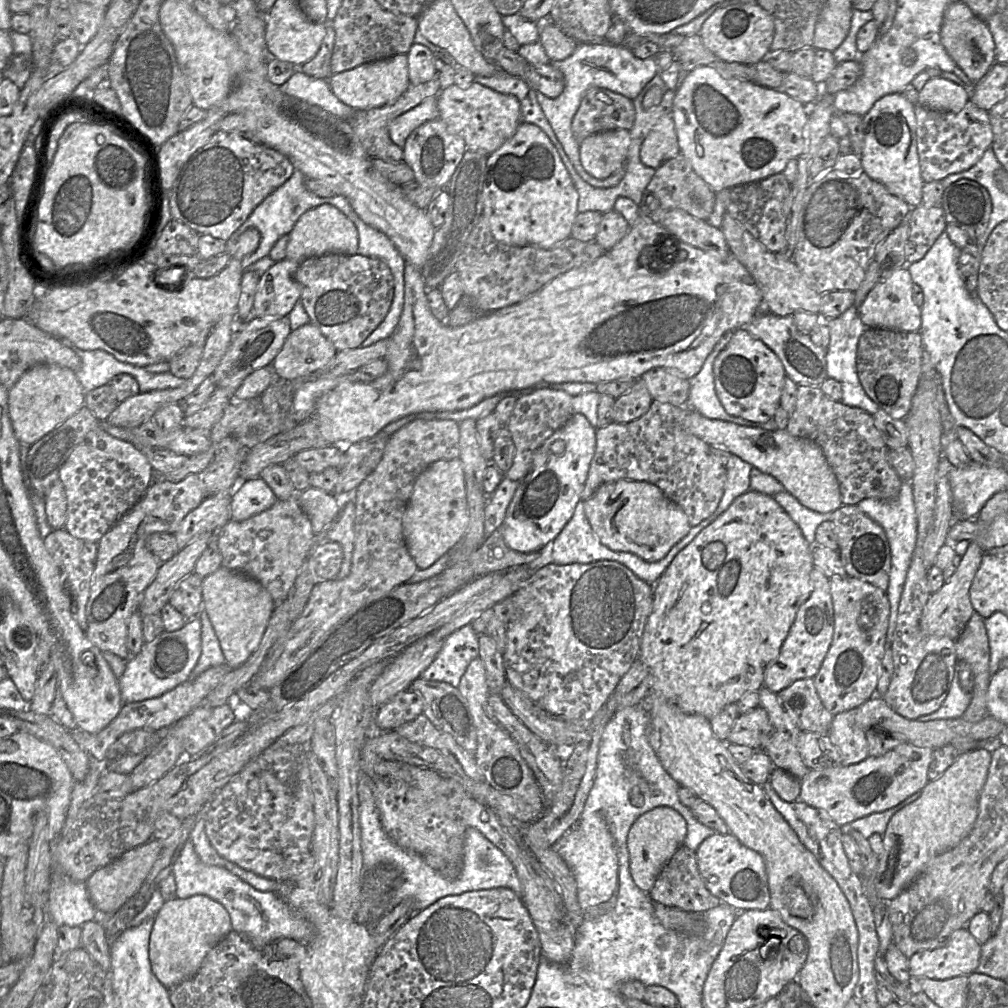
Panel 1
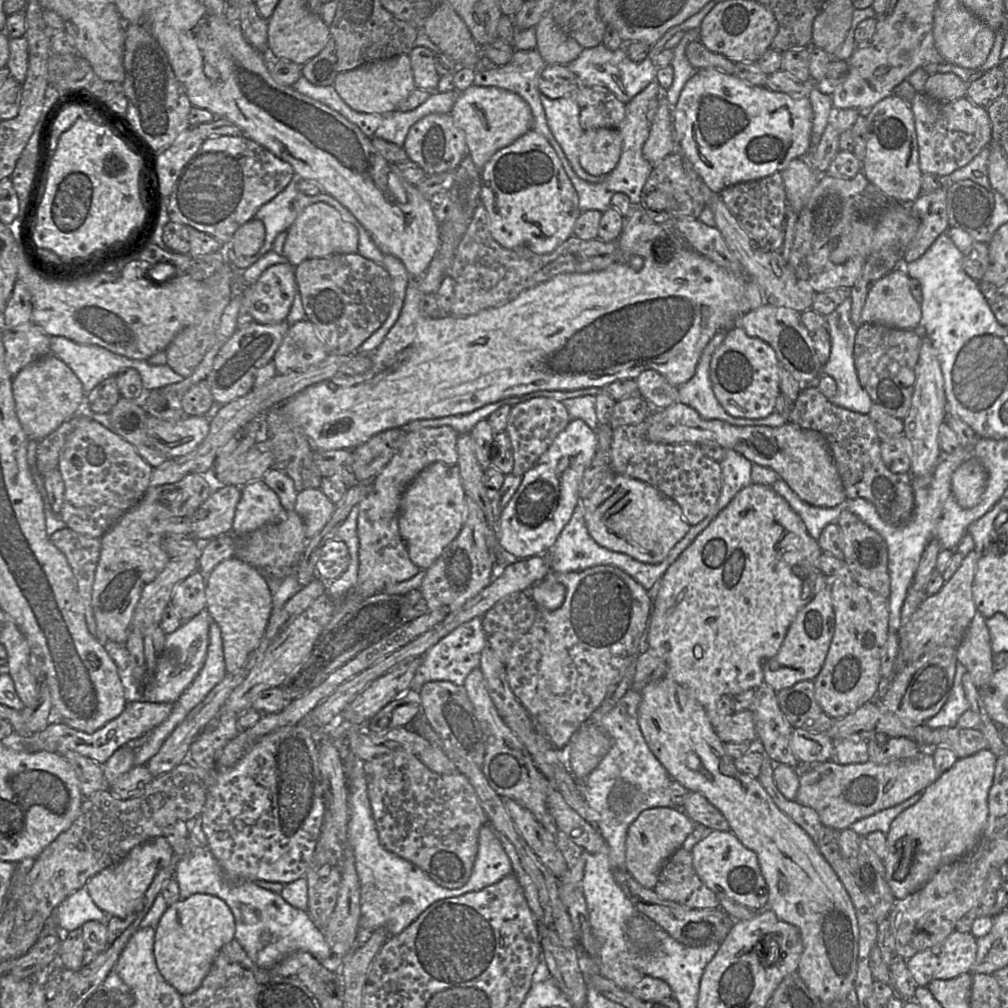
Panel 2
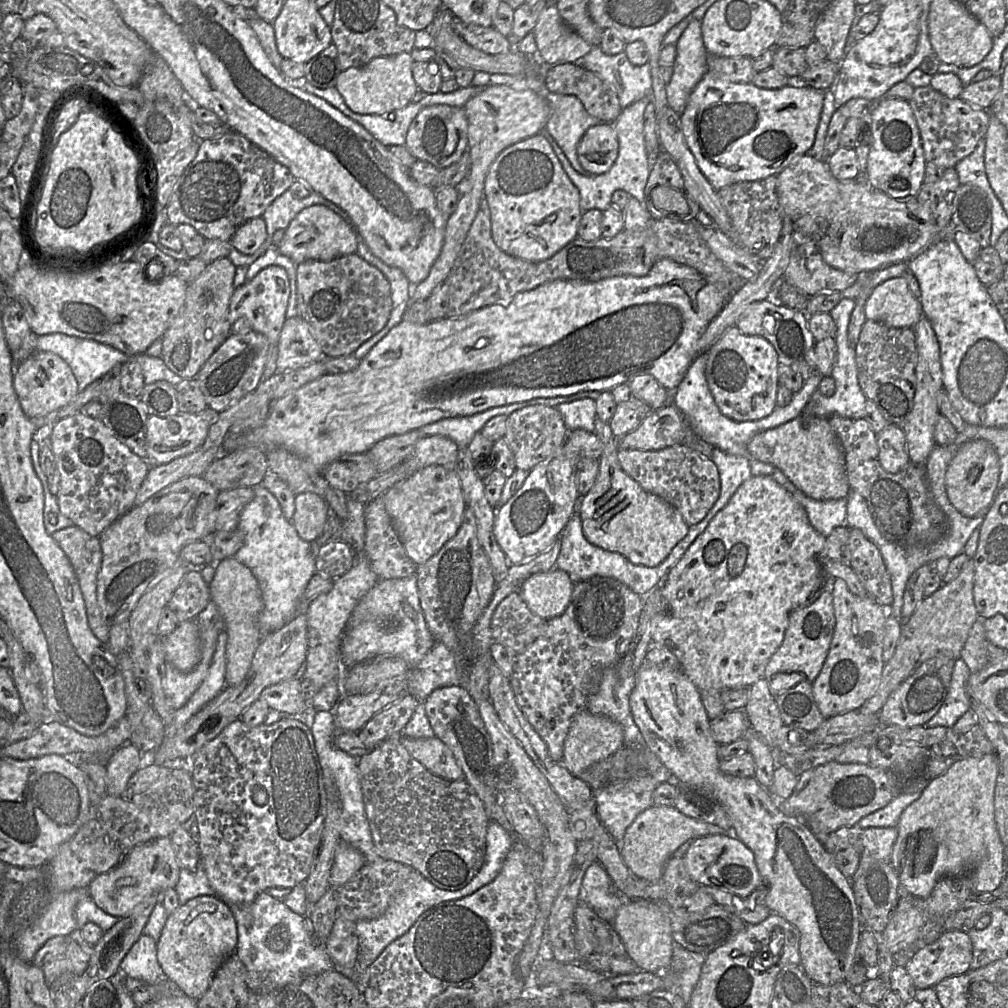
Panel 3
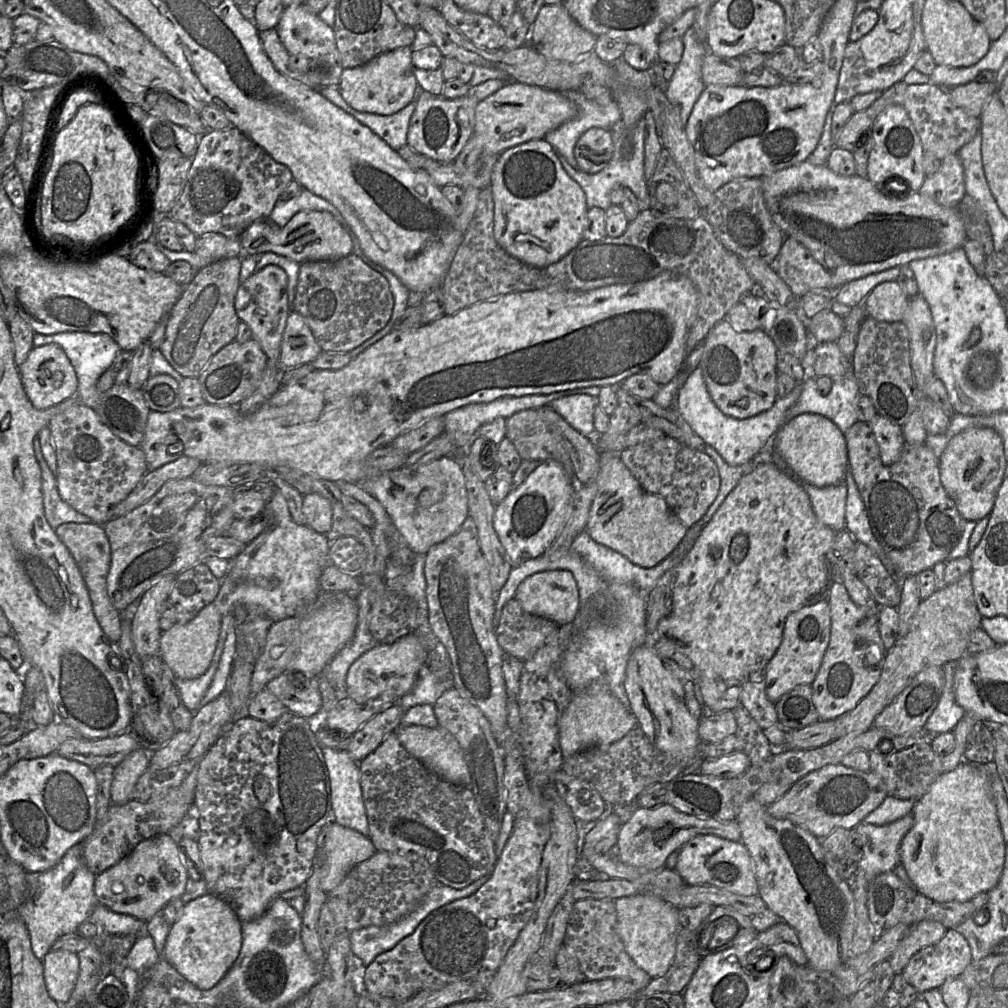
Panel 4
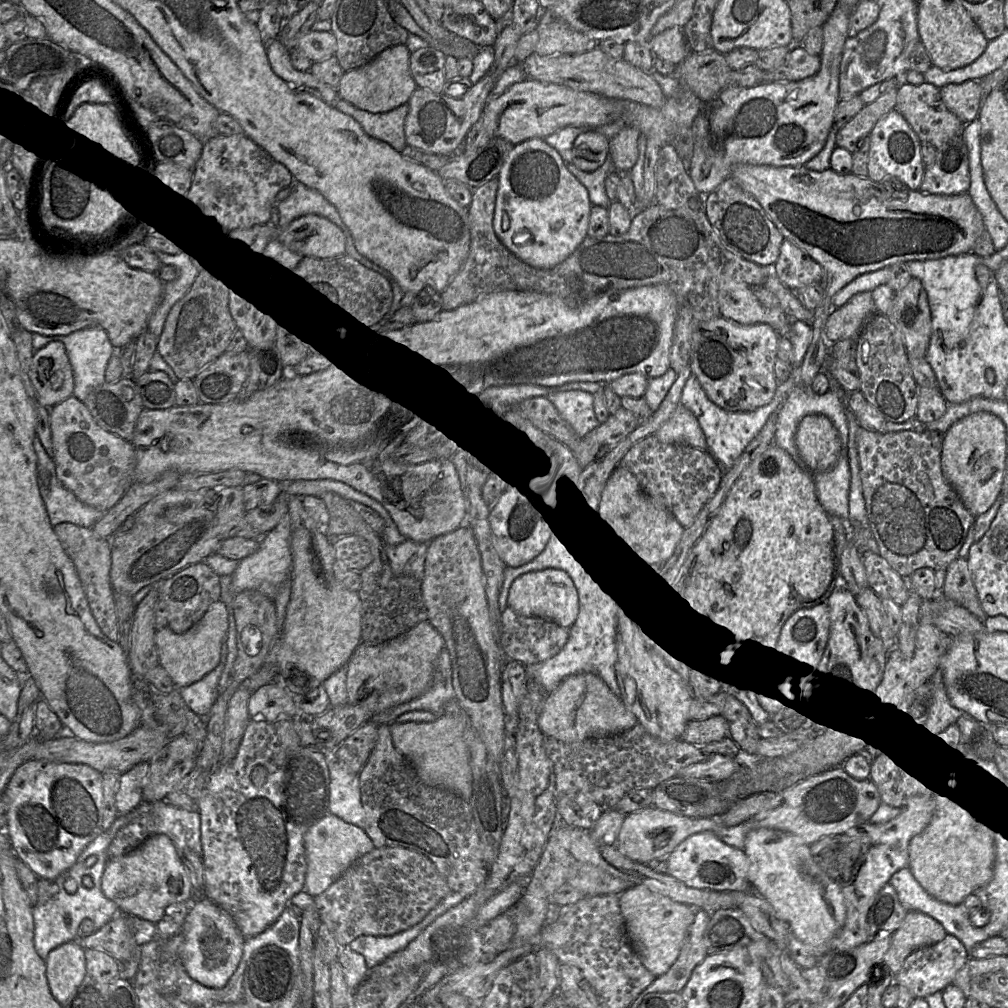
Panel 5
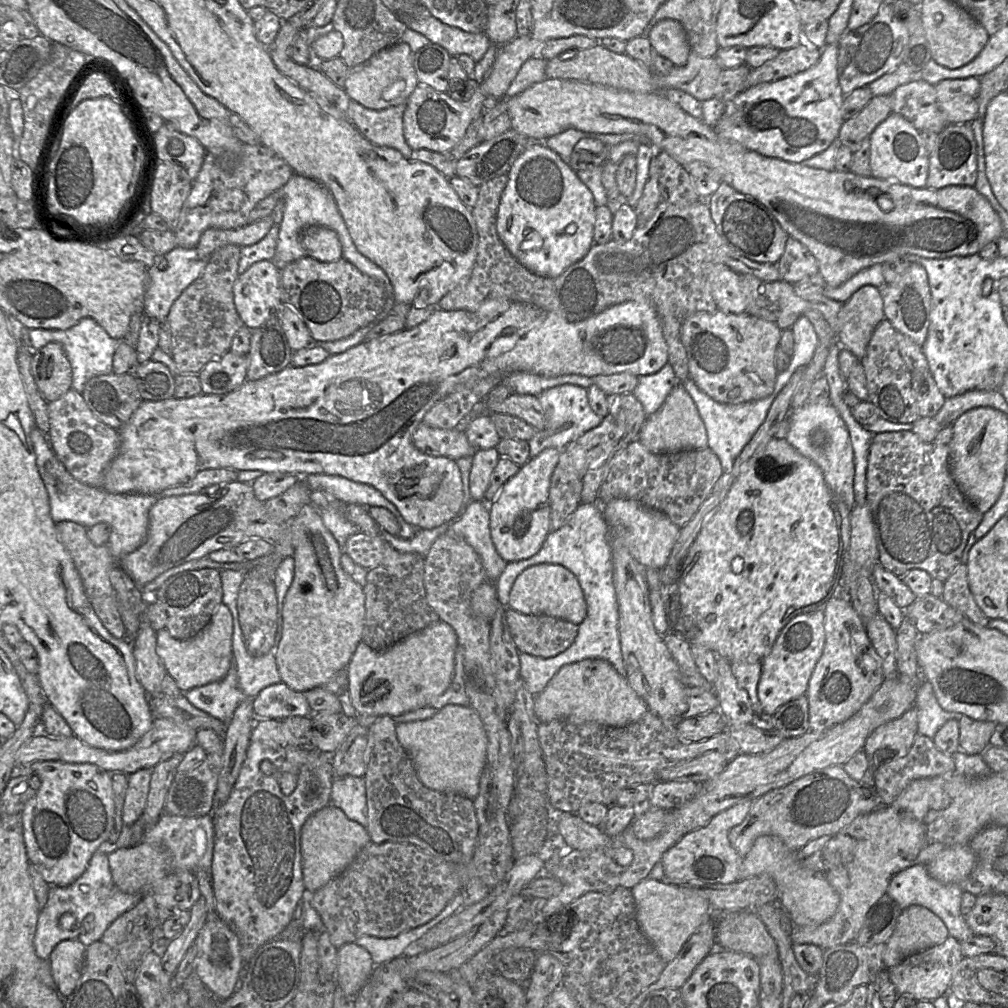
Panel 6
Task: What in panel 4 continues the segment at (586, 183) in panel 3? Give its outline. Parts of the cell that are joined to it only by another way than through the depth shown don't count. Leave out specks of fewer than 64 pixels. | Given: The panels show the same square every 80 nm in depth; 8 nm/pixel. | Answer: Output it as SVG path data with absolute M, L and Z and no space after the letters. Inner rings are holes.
M642 117L630 132L633 153L630 158L623 158L622 147L625 143L625 130L622 120L618 121L610 131L614 144L612 158L603 170L595 174L587 174L581 170L575 170L568 164L565 157L557 152L558 159L564 170L583 190L588 208L599 207L605 211L612 205L610 201L611 191L615 188L623 187L627 187L633 192L635 197L639 200L641 208L650 208L647 192L648 181L644 175L644 130L645 122Z

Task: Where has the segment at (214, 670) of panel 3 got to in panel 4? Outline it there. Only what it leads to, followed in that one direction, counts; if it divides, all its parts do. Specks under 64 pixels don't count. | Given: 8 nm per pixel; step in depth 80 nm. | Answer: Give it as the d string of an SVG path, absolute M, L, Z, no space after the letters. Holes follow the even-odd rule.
M233 628L228 630L228 635L224 644L224 649L219 661L219 665L216 669L210 686L208 687L204 697L199 704L199 708L207 705L216 699L223 691L227 690L227 680L232 669L235 652L236 628Z

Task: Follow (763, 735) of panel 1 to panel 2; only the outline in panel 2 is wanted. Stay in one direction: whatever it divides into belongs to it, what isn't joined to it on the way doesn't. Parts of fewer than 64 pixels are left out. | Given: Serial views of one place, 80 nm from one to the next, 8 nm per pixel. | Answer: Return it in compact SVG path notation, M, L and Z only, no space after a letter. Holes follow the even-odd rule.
M750 709L733 713L715 729L723 743L757 743L754 716Z

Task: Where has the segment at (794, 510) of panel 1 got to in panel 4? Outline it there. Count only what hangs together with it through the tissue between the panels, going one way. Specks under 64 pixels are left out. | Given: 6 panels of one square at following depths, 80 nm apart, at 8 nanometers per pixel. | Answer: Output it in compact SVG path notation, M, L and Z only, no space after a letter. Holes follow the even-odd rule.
M800 481L800 486L807 492L813 511L821 523L835 532L845 529L846 482L818 488Z

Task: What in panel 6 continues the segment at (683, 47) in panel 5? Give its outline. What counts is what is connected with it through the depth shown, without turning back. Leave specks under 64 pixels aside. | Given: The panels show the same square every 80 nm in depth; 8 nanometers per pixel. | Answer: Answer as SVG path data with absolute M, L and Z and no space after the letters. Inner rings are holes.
M673 19L658 22L648 36L652 49L672 61L674 66L684 66L691 52L682 24Z

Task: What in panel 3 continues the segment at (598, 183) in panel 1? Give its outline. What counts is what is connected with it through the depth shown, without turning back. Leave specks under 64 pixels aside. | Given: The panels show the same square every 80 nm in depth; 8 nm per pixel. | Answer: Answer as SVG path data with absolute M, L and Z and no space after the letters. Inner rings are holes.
M593 46L576 63L610 85L616 92L622 109L651 95L652 78L648 62L636 66L629 61L624 50L616 55L607 55L599 46ZM549 92L545 98L550 108L546 124L548 133L563 150L572 167L583 176L595 176L587 172L579 162L577 145L585 132L602 122L585 110L582 102L573 95Z

